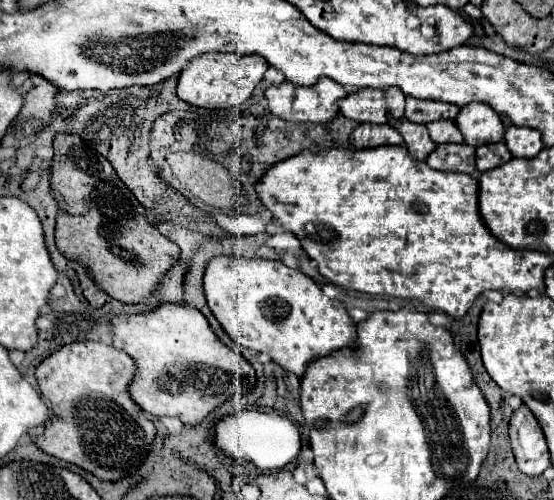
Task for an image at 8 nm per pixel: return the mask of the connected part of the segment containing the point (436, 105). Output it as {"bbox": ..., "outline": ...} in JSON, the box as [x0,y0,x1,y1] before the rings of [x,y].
{"bbox":[405,97,459,123],"outline":[[[407,97],[405,105],[405,117],[415,123],[431,123],[437,119],[455,119],[459,113],[459,107],[443,101],[429,101],[429,99],[415,99]]]}

